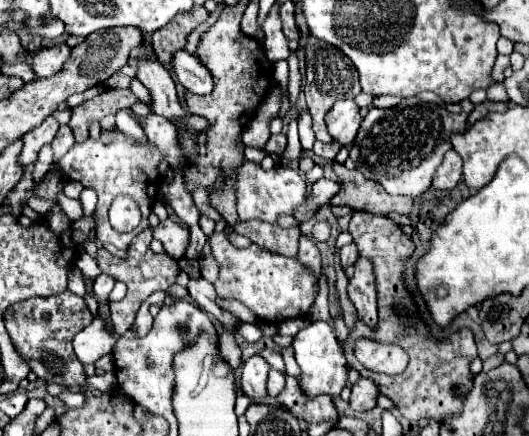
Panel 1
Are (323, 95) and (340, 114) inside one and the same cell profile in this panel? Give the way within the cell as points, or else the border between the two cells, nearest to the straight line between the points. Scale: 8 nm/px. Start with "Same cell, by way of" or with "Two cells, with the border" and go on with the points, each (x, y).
Two cells, with the border (333, 141), (324, 120), (325, 115), (330, 108), (333, 108), (337, 101), (354, 99)

